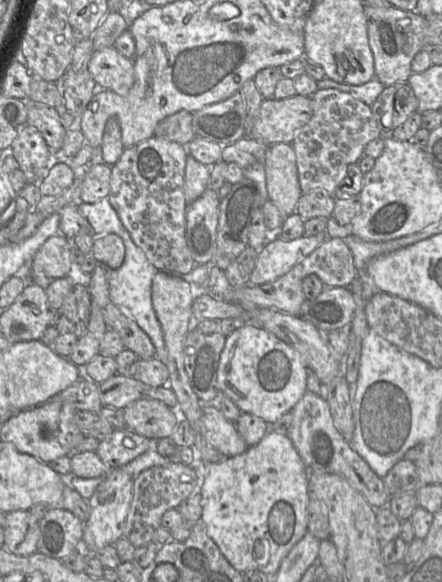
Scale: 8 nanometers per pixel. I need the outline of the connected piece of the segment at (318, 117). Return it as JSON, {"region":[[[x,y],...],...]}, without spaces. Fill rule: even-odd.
{"region":[[[334,88],[318,89],[310,96],[310,99],[312,103],[312,118],[297,132],[291,143],[296,154],[301,191],[302,194],[307,194],[316,189],[324,189],[330,195],[335,196],[341,178],[347,174],[347,167],[358,163],[364,156],[367,144],[383,135],[381,134],[371,107],[346,92]]]}

